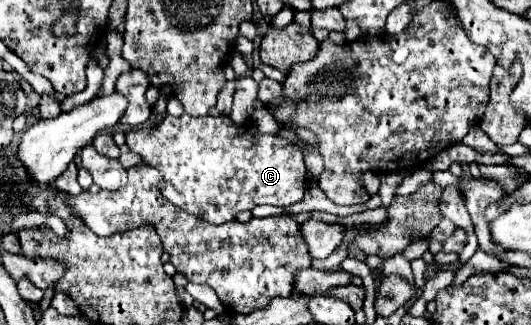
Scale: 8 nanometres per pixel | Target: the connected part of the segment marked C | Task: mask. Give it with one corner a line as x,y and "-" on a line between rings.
182,114
178,118
166,116
156,128
140,126
126,130
126,144
132,152
138,152
146,164
158,168
164,176
160,180
164,198
168,198
174,206
182,208
188,214
200,216
210,224
224,224
236,220
236,216
244,210
252,210
258,204
272,206
292,206
302,200
306,190
306,174
302,150
296,144
290,144
278,136
260,134
256,128
234,124
228,116
202,116
194,118
190,114

